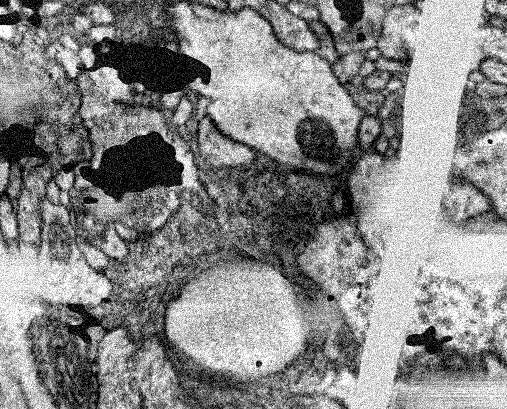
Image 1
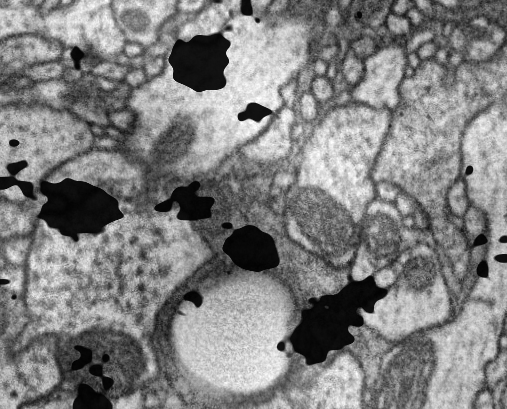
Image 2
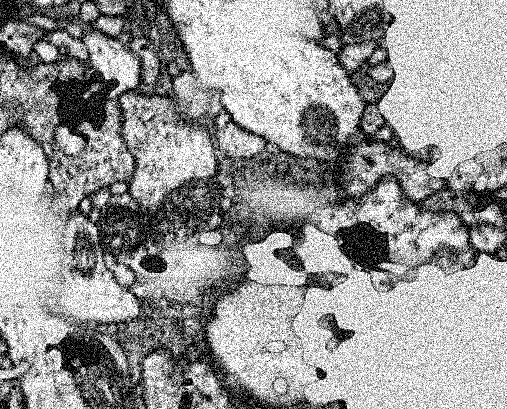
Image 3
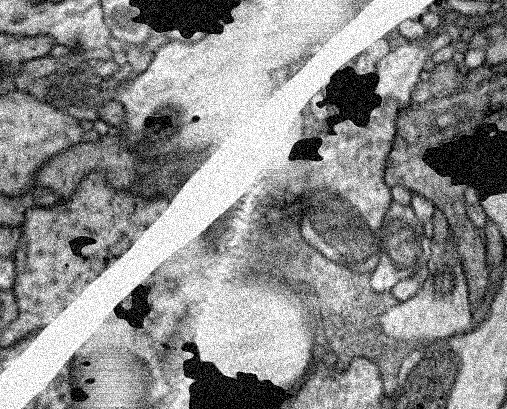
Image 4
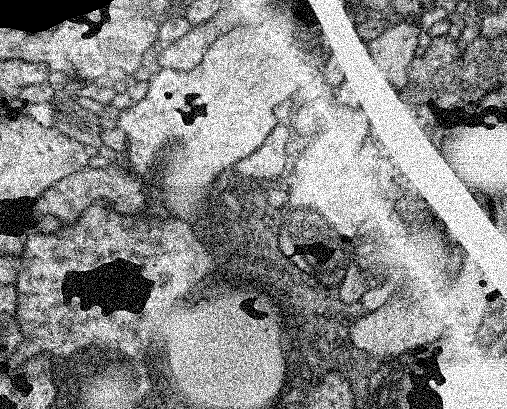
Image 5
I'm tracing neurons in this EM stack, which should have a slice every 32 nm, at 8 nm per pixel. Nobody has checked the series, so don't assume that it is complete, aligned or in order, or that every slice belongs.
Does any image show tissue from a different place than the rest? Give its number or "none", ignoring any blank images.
none

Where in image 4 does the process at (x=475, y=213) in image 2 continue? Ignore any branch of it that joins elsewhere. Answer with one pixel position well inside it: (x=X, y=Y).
(x=495, y=243)

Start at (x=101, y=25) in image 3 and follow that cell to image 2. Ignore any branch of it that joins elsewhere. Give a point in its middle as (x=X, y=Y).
(x=399, y=27)

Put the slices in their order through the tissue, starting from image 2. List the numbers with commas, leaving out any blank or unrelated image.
2, 5, 4, 1, 3

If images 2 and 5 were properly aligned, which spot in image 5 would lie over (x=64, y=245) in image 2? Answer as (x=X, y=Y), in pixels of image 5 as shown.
(x=54, y=266)

